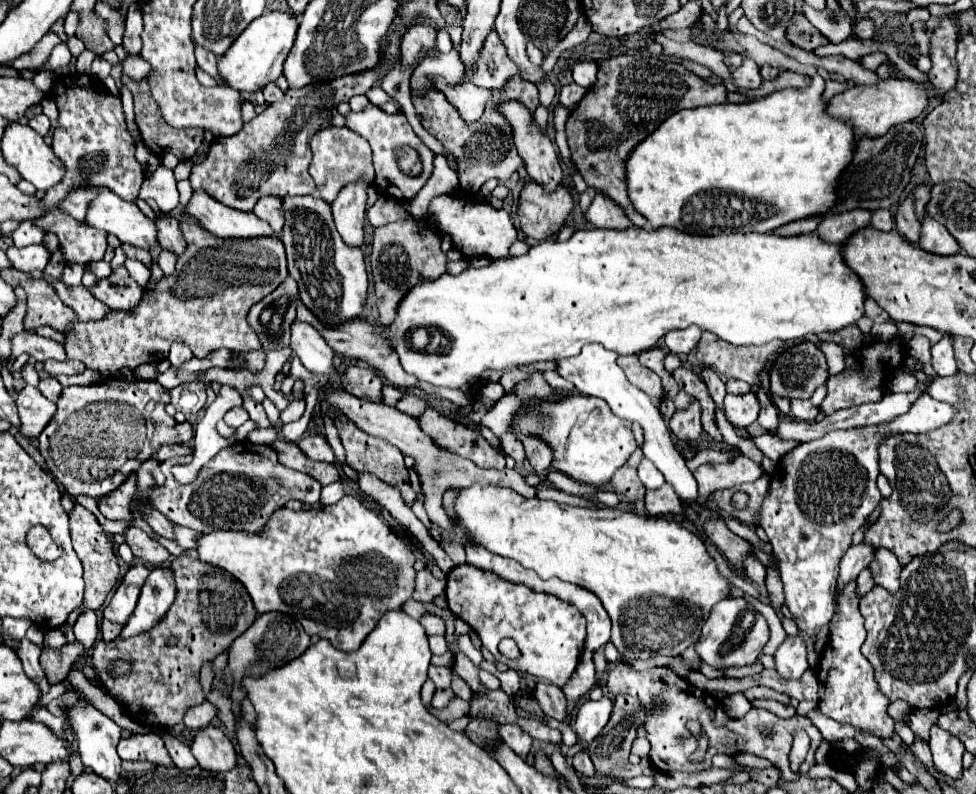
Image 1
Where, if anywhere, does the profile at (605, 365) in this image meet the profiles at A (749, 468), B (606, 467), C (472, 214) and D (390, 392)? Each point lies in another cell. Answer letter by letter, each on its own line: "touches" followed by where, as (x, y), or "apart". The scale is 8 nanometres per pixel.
A: touches (697, 487)
B: touches (607, 405)
C: apart
D: apart

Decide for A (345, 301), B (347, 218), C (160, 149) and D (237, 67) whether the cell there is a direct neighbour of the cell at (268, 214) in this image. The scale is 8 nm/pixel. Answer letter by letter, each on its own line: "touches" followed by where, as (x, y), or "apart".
A: touches (283, 215)
B: apart
C: apart
D: apart

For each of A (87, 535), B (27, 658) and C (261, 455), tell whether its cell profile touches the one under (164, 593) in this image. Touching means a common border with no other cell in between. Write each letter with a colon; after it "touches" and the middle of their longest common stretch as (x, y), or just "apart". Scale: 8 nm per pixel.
A: apart
B: apart
C: apart

